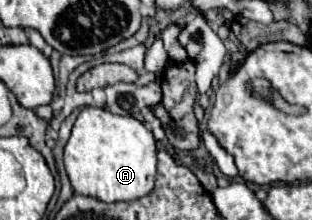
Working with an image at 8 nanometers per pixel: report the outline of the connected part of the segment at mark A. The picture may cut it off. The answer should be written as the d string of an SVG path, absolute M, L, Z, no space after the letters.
M83 107L65 145L63 161L73 191L105 203L145 197L155 185L157 147L153 133L141 121L113 115L107 109Z

